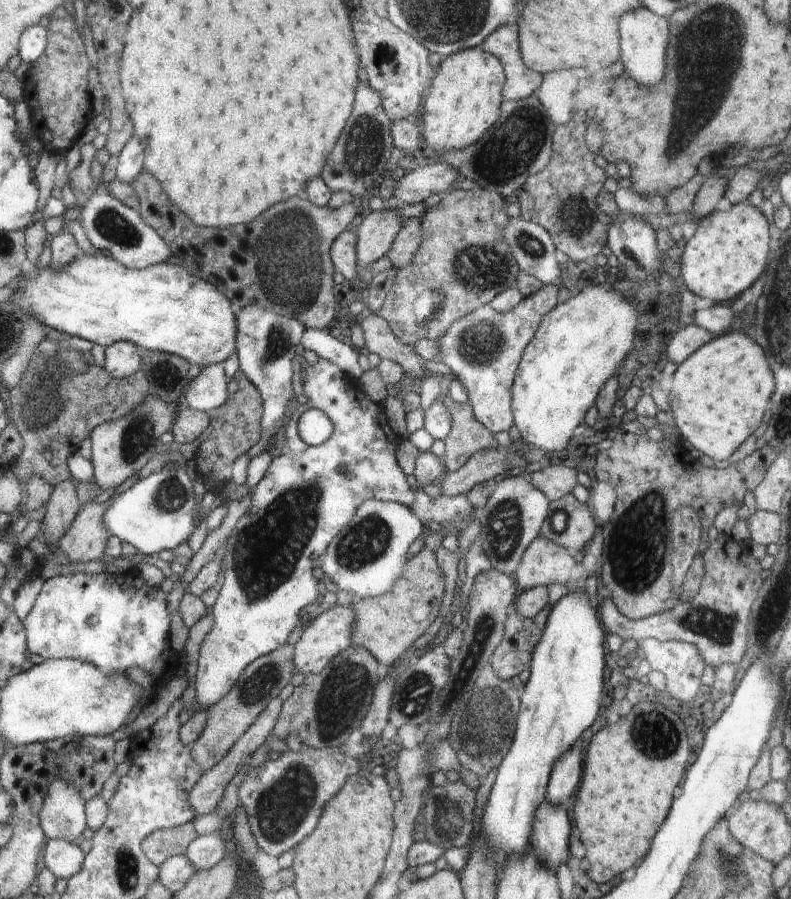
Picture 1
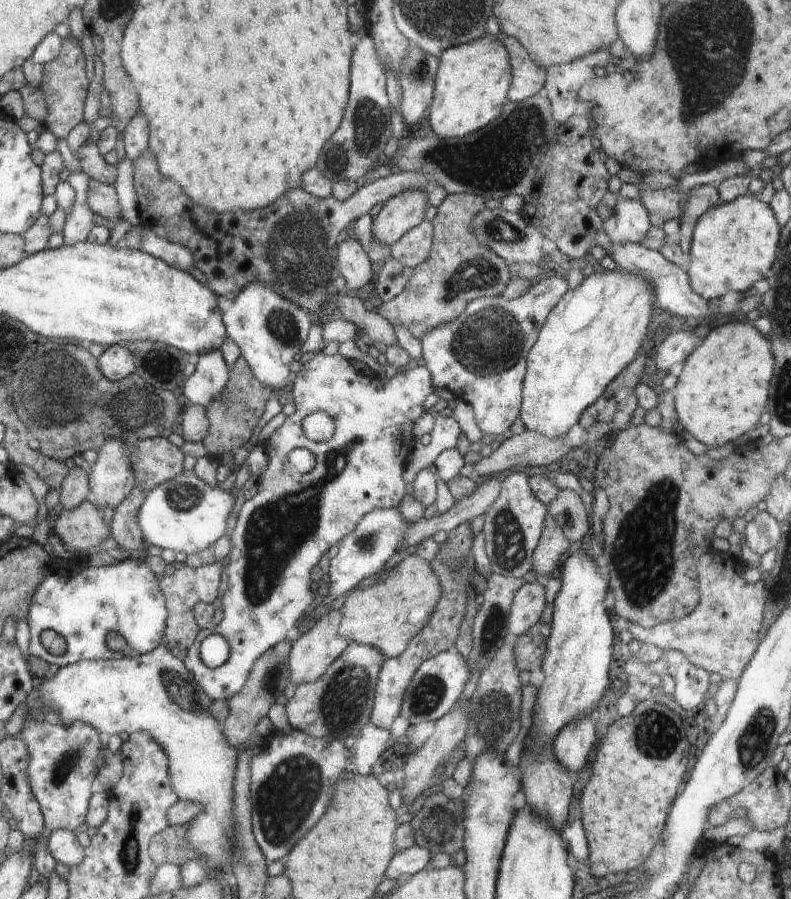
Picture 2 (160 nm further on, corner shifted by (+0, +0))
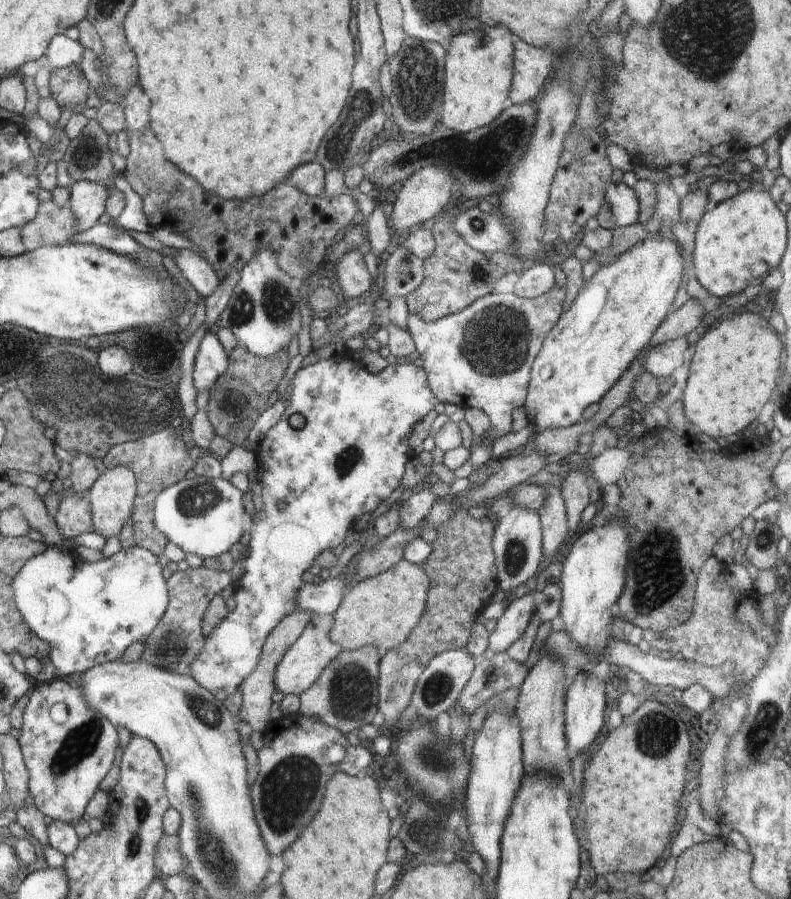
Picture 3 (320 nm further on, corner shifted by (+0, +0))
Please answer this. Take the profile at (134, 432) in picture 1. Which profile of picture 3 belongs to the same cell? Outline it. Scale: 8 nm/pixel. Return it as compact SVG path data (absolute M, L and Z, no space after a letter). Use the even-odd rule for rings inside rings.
M124 465L107 469L85 494L89 497L92 507L92 532L100 534L105 539L110 536L119 536L122 528L130 522L134 512L135 498L137 496L137 482L135 473Z

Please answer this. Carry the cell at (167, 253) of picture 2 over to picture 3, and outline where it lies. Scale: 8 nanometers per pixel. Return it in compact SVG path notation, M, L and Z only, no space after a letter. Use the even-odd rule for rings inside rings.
M178 249L174 261L199 295L209 297L221 285L223 278L220 274L197 253L189 249Z

